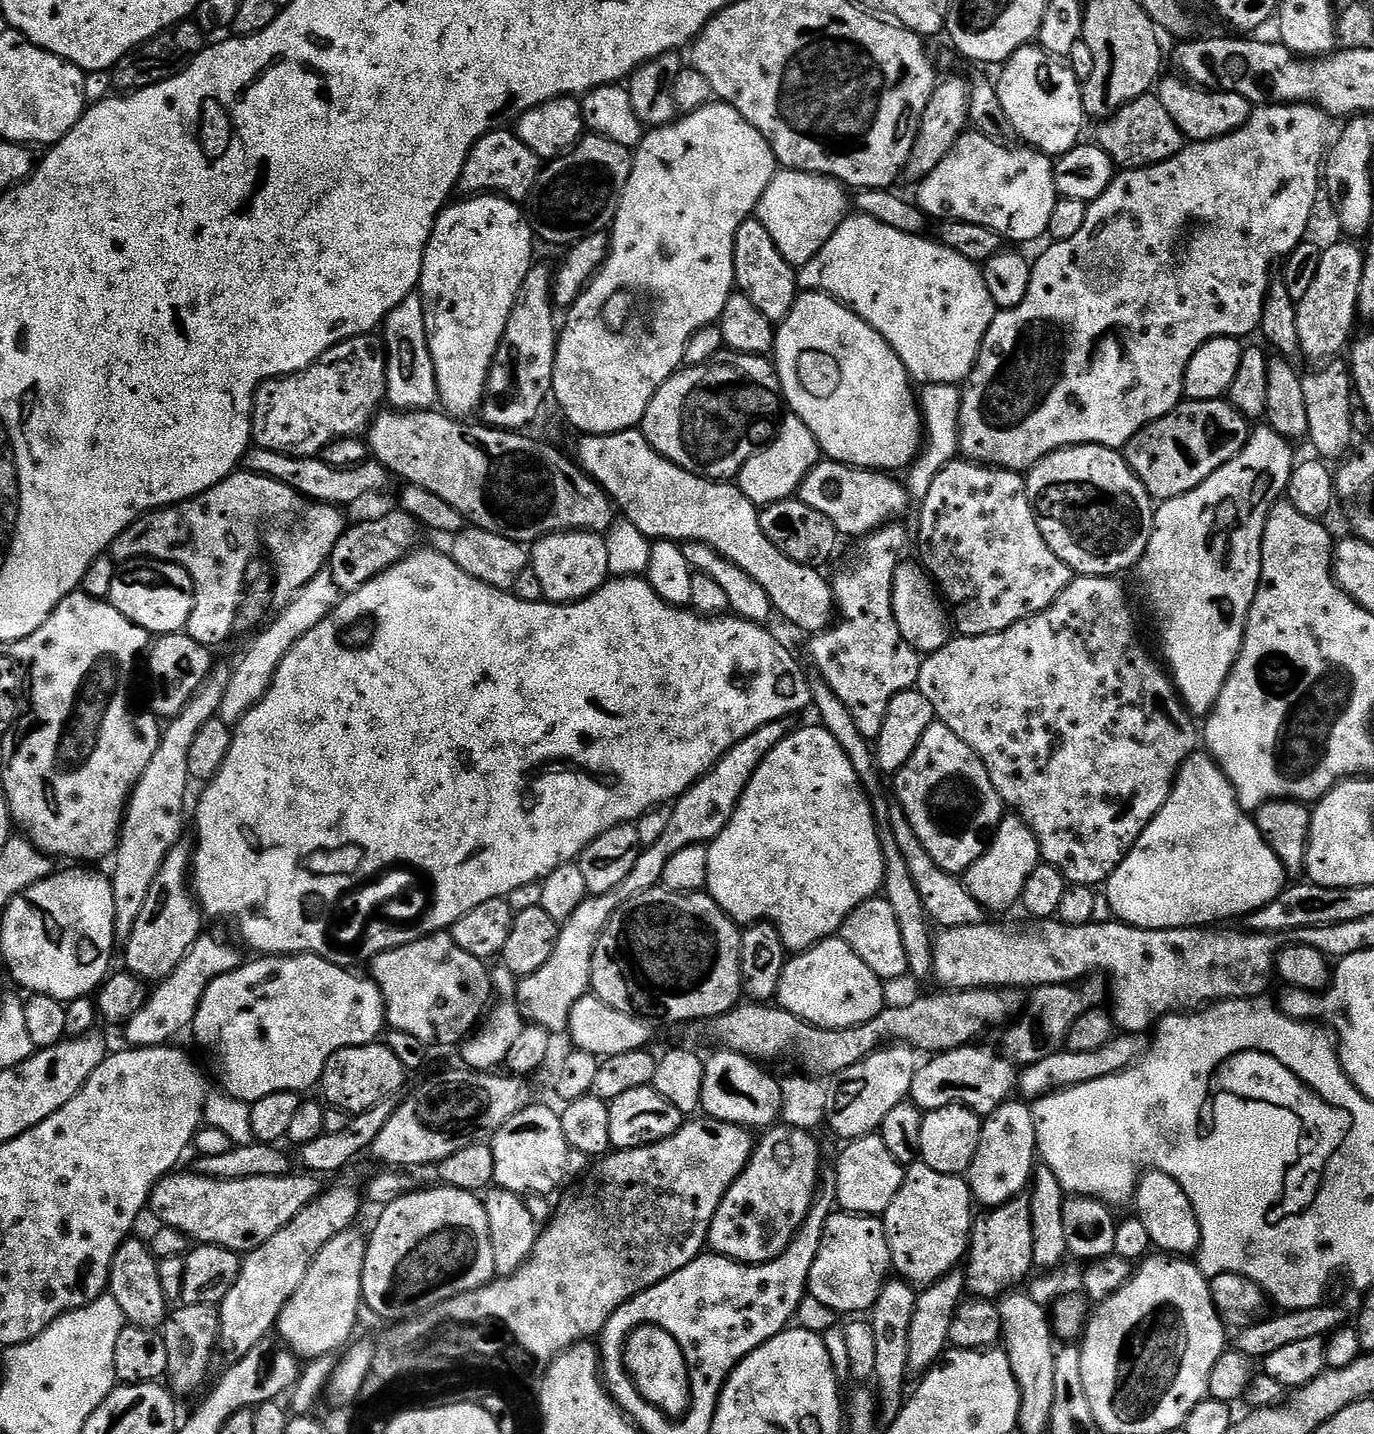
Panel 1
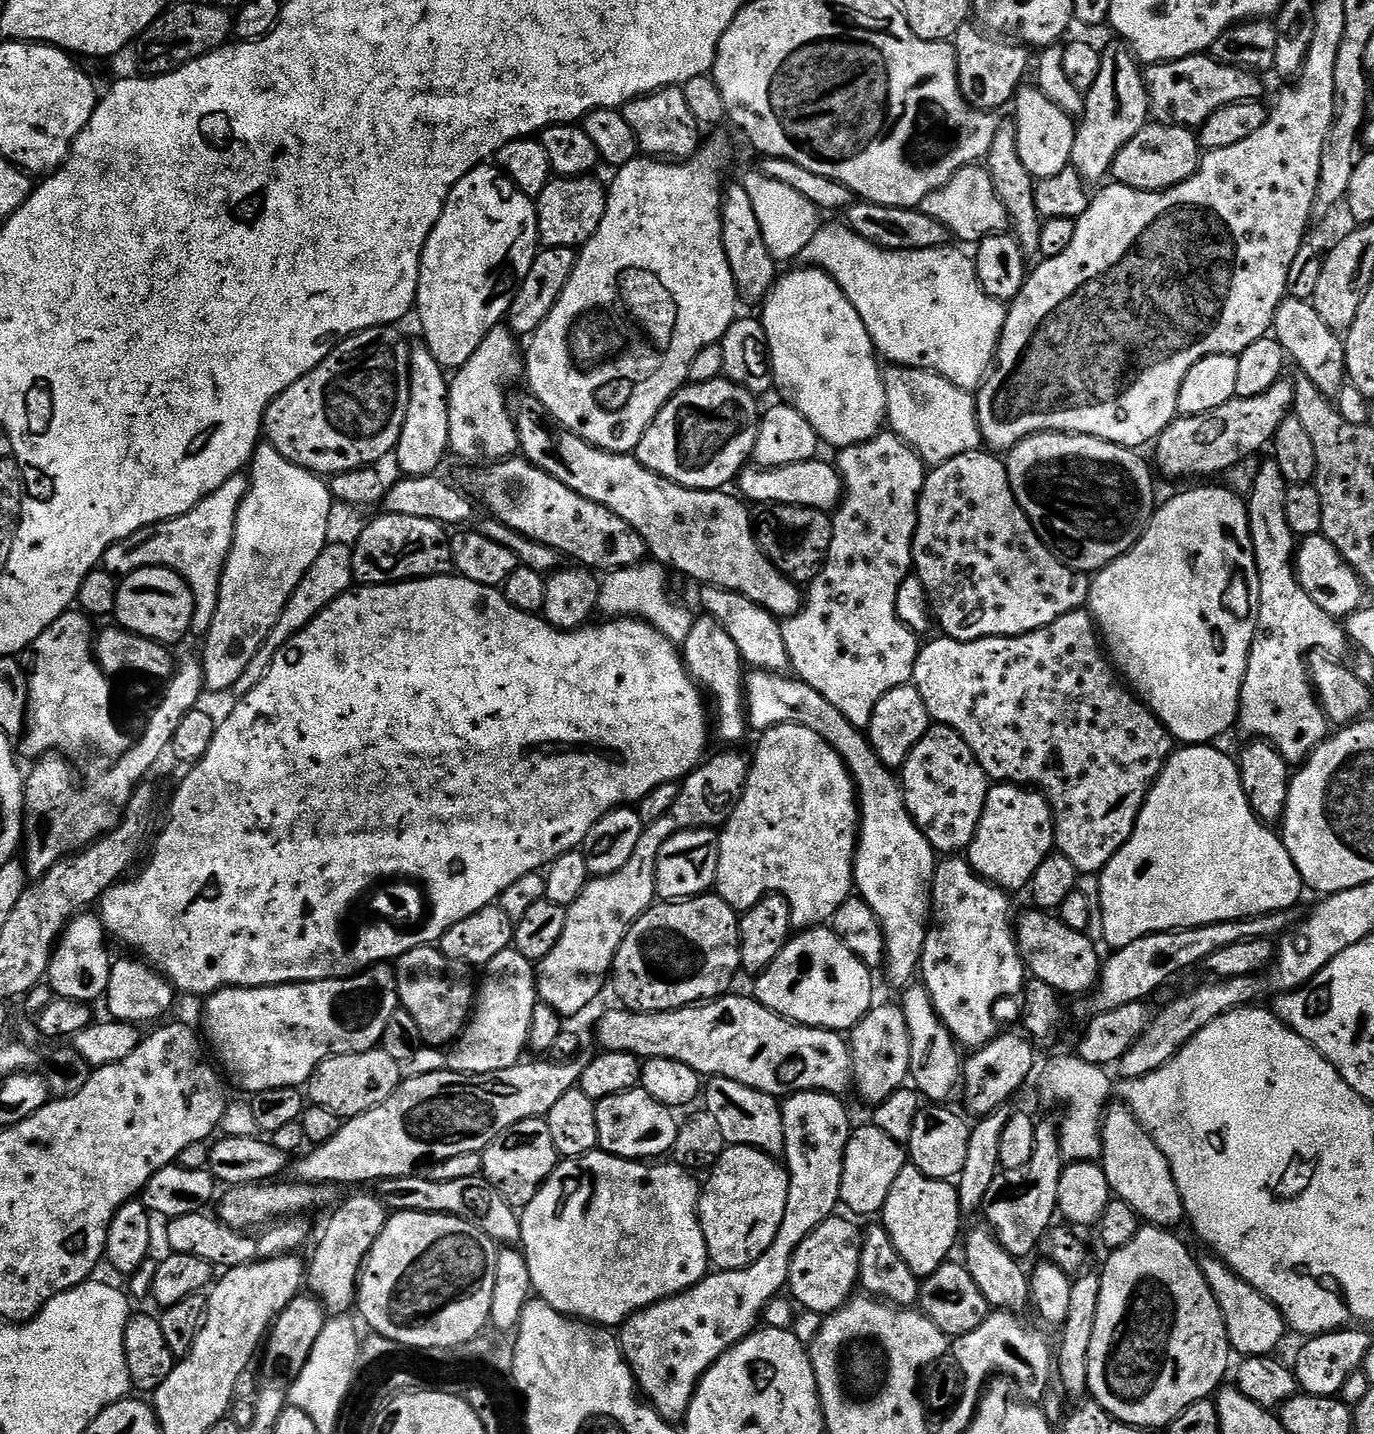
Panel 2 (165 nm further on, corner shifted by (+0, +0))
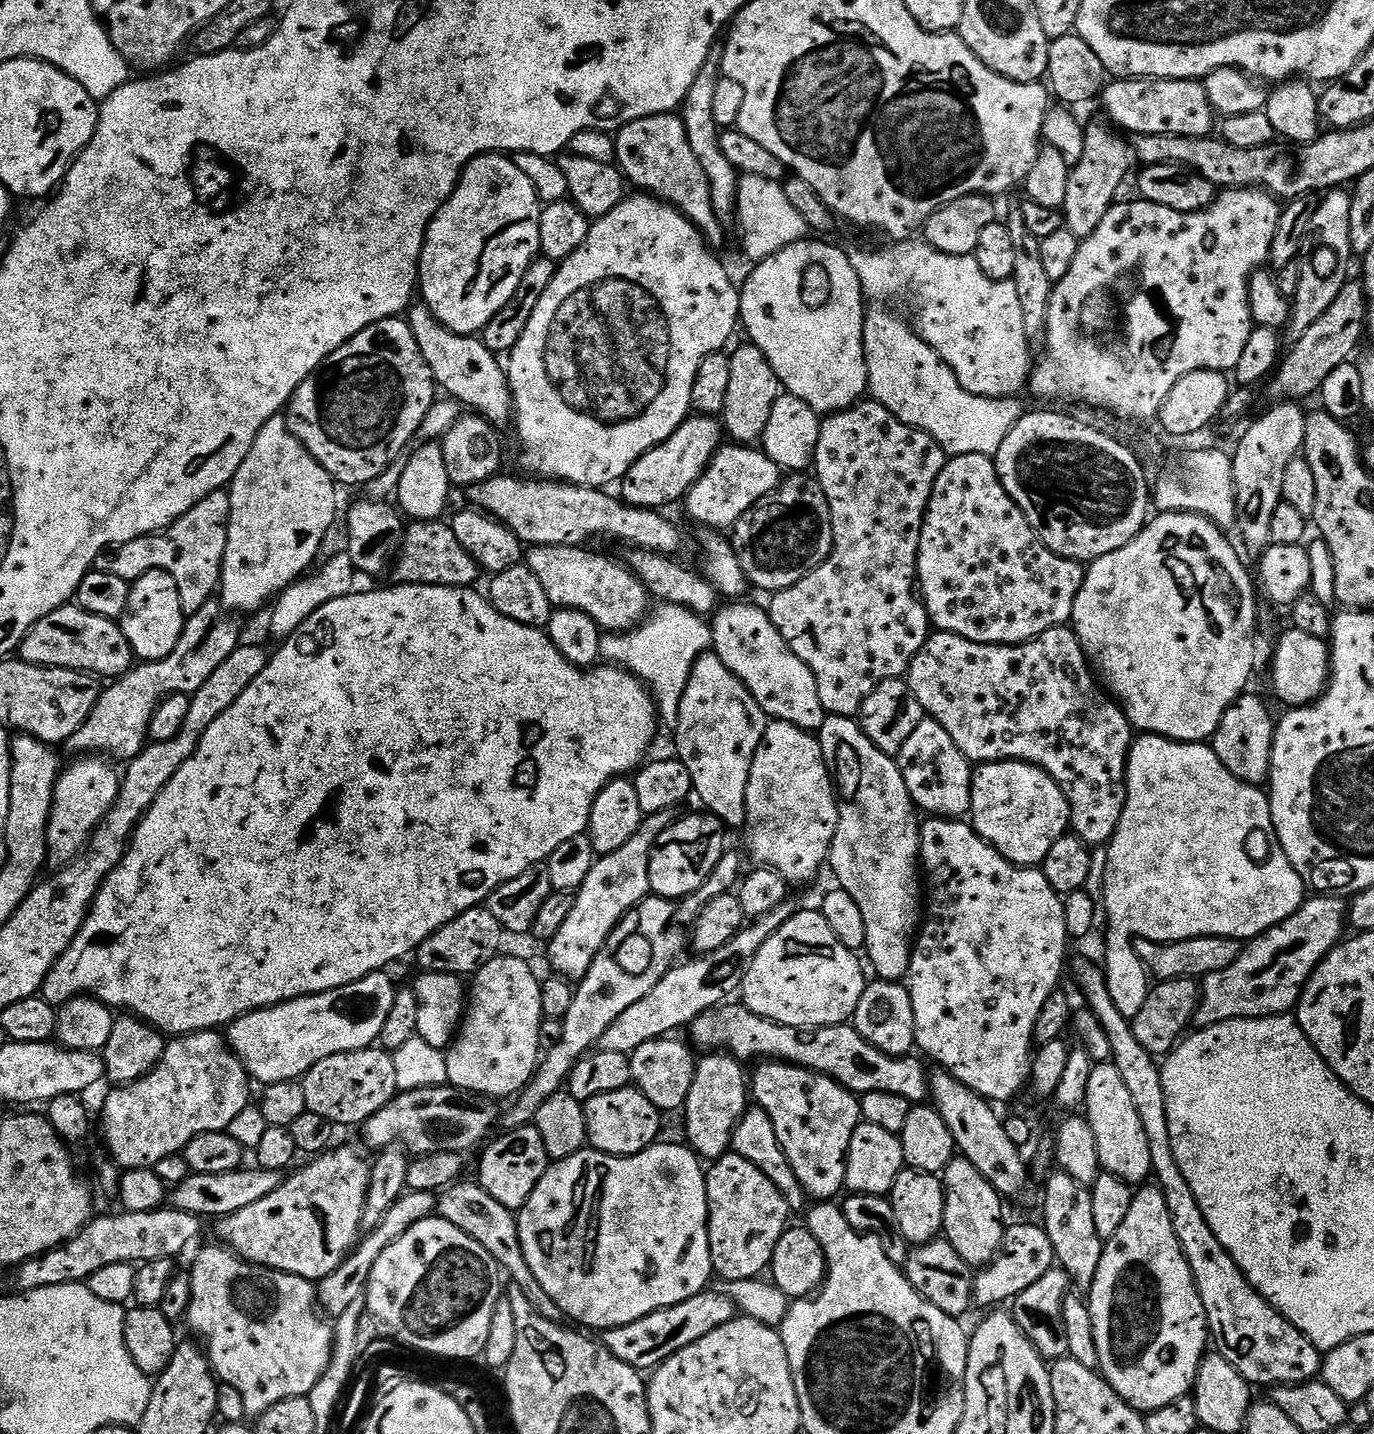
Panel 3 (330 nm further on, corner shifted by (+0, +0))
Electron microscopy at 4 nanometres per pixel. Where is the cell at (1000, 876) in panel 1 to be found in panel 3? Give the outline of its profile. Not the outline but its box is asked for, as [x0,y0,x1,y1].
[970,760,1070,868]

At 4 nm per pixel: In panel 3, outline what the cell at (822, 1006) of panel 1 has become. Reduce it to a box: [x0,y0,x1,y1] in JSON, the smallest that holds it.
[743,911,866,1030]

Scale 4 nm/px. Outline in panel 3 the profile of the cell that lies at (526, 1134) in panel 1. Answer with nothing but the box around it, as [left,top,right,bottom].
[478,1126,550,1210]

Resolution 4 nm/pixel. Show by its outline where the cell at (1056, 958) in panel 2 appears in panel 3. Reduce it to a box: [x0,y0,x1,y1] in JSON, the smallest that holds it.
[1070,959,1322,1386]

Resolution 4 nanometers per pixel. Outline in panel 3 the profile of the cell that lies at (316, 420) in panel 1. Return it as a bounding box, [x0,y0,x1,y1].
[286,318,437,486]

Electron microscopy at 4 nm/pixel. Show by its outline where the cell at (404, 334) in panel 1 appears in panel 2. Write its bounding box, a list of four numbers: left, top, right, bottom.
[394,346,450,476]

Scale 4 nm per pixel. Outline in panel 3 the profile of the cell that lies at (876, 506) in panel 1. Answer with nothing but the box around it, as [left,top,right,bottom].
[688,442,782,530]

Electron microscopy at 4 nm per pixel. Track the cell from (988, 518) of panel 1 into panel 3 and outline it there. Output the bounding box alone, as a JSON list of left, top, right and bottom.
[916,454,1085,644]

